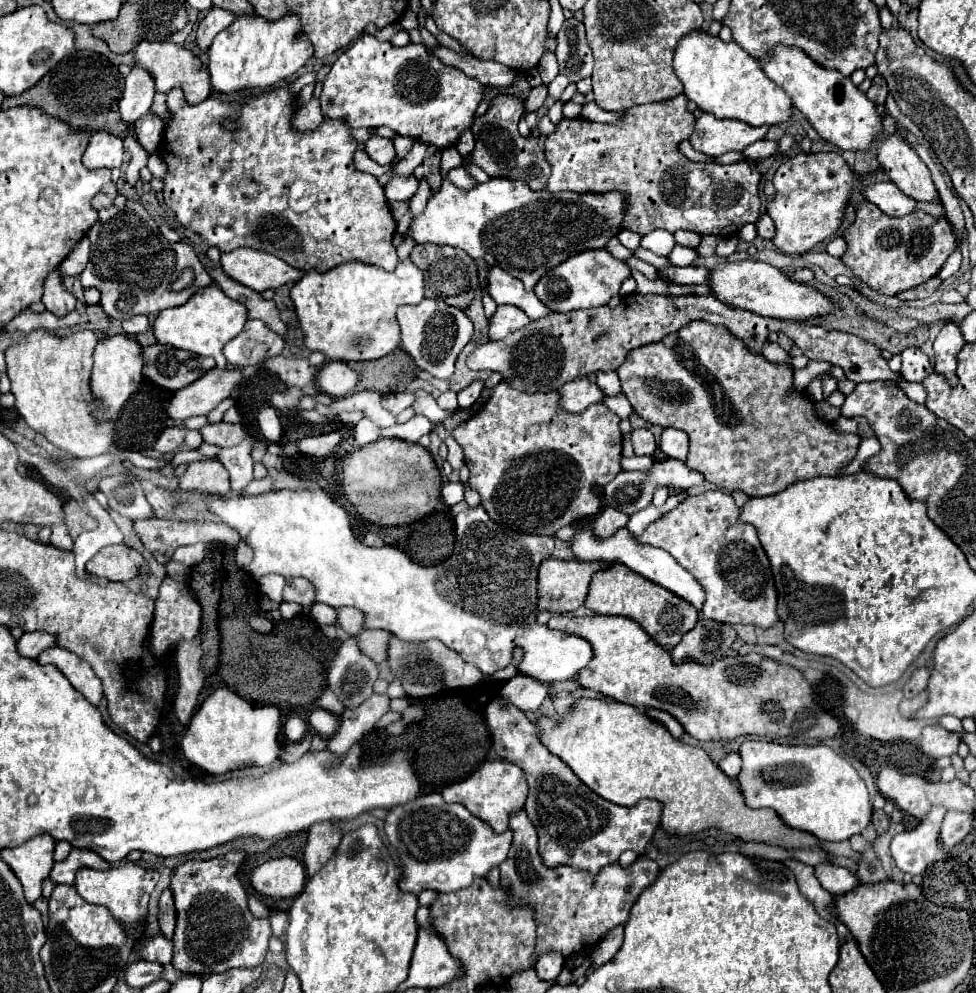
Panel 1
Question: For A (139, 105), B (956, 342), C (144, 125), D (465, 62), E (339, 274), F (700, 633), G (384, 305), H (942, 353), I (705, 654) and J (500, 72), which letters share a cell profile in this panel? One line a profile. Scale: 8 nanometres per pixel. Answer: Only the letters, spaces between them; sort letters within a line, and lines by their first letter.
A
B H
C
D J
E G
F I

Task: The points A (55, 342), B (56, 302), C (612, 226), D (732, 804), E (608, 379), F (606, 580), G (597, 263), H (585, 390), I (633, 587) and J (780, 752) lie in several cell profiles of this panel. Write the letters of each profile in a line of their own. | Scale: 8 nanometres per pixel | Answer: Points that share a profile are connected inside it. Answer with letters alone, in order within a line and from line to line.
A
B
C
D
E
F I
G
H
J

